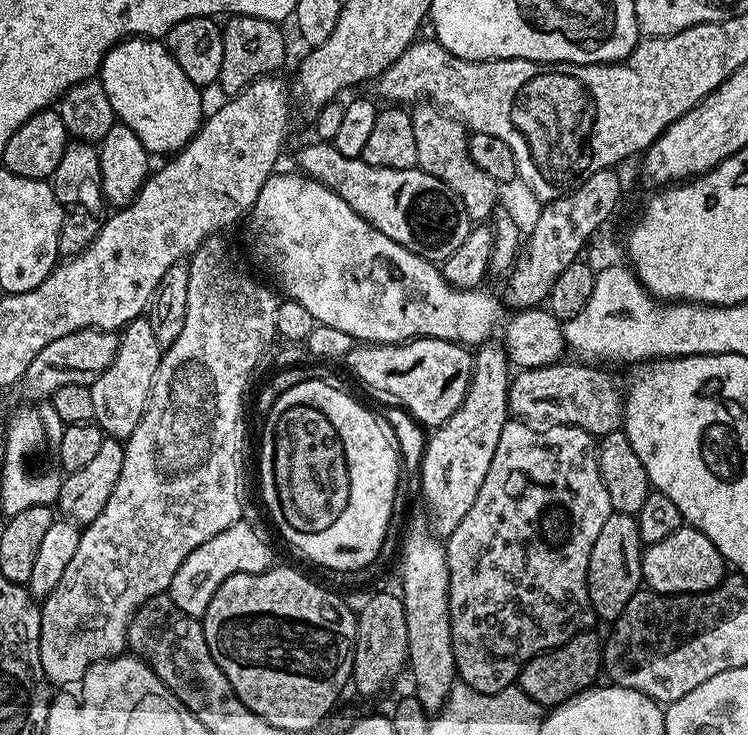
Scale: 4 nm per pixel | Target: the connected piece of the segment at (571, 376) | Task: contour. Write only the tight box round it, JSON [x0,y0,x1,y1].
[508,362,624,438]

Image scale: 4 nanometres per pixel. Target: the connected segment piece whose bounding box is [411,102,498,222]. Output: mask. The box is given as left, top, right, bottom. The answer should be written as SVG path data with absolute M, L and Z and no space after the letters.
M431 102L417 103L411 109L411 113L414 139L418 150L416 159L418 167L423 172L434 174L434 178L446 182L448 189L462 202L469 220L473 222L487 221L493 215L492 210L494 208L496 210L498 206L498 183L471 160L467 150L469 133L464 125L455 116L437 108Z

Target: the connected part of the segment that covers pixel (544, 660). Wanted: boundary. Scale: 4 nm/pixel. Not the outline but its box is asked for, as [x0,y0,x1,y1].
[518,630,604,710]

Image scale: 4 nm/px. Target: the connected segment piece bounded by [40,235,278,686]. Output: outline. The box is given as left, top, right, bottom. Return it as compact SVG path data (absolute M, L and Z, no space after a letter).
M219 235L208 237L187 261L189 294L186 303L186 322L183 323L182 334L178 335L174 344L163 349L158 370L154 370L154 382L150 386L150 398L142 414L142 422L138 422L138 430L134 430L134 434L124 444L122 474L118 474L114 494L110 494L110 502L106 502L102 514L98 514L98 518L94 518L94 522L81 531L78 554L74 554L70 566L66 566L66 571L62 573L62 582L58 582L58 586L54 586L54 590L49 596L43 597L40 604L40 657L42 670L49 685L79 685L89 666L100 660L111 660L113 656L121 655L128 643L128 623L132 620L132 615L150 598L167 593L174 574L178 574L178 566L182 566L182 562L186 562L188 555L198 550L202 542L214 538L214 534L222 534L222 530L226 530L231 524L241 523L240 471L244 468L244 391L248 388L248 375L257 371L258 358L271 345L268 343L277 339L278 296L275 296L266 285L251 280L244 272L239 272L228 257L227 246L220 239Z

